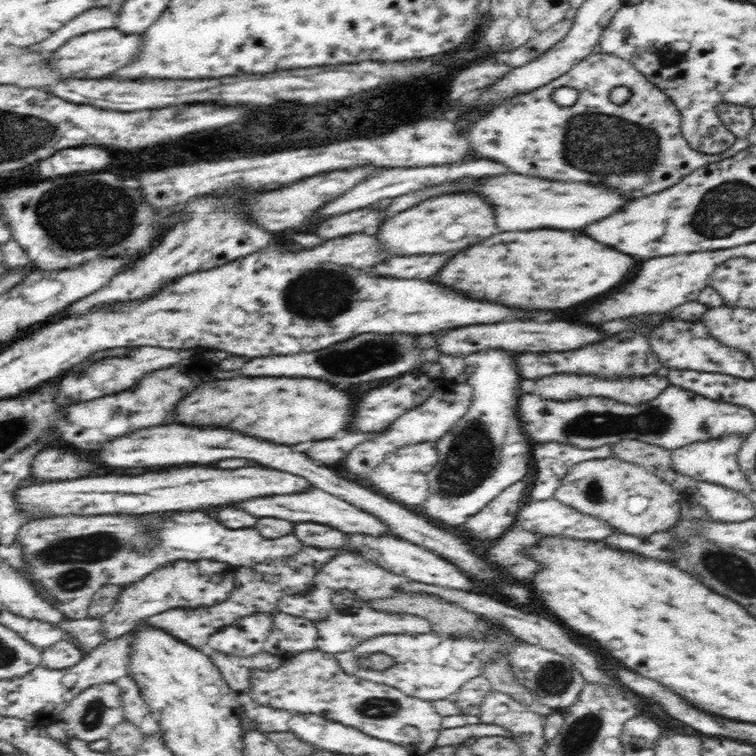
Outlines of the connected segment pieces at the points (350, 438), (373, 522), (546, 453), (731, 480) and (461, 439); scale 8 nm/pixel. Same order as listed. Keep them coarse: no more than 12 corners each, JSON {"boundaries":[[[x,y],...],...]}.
{"boundaries":[[[346,434],[300,444],[312,460],[330,466],[376,434]],[[310,488],[244,500],[256,518],[326,524],[357,536],[389,530],[364,509]],[[559,442],[532,450],[532,501],[552,498],[576,462],[610,458],[610,444],[578,450]],[[744,434],[672,451],[676,472],[728,488],[746,486]],[[512,356],[466,358],[422,514],[458,528],[528,472]]]}

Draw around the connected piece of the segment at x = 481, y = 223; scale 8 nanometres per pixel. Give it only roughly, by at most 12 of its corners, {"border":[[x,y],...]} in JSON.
{"border":[[476,194],[424,200],[380,225],[390,257],[460,252],[496,234]]}

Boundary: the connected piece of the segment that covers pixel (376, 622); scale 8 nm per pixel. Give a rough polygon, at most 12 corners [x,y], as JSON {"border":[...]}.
{"border":[[365,605],[318,622],[316,648],[348,652],[380,634],[424,634],[420,616]]}

